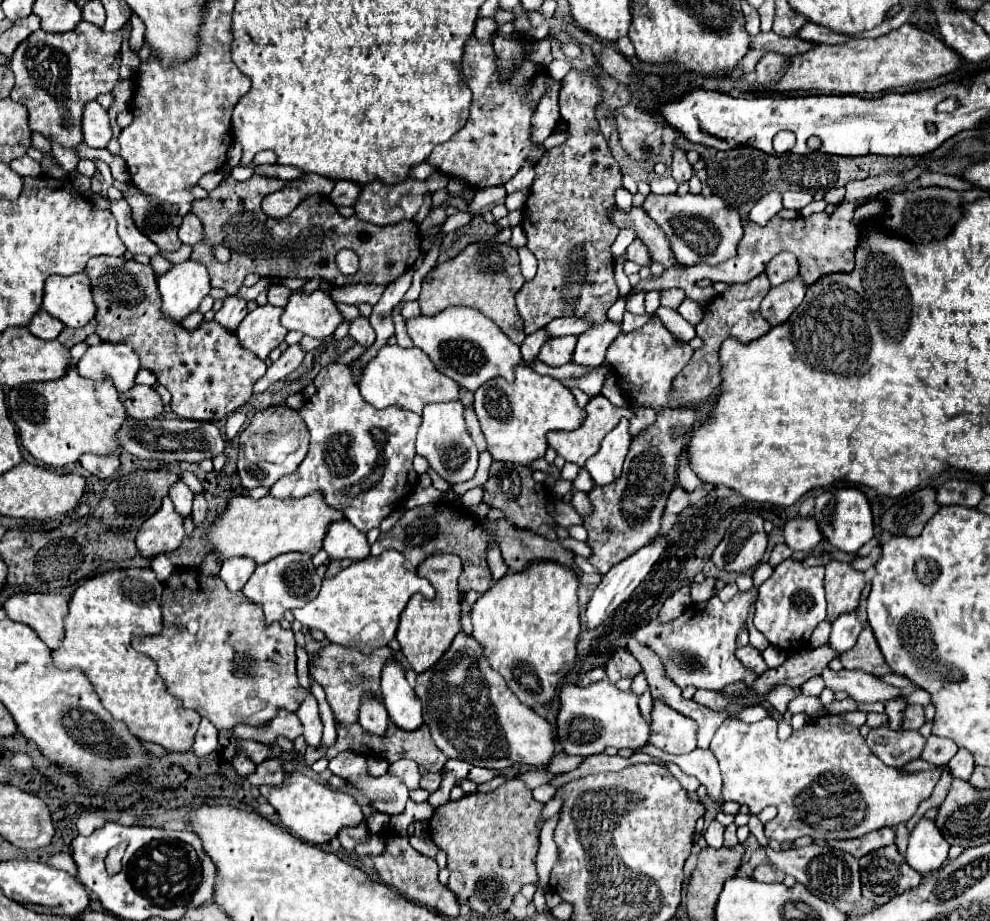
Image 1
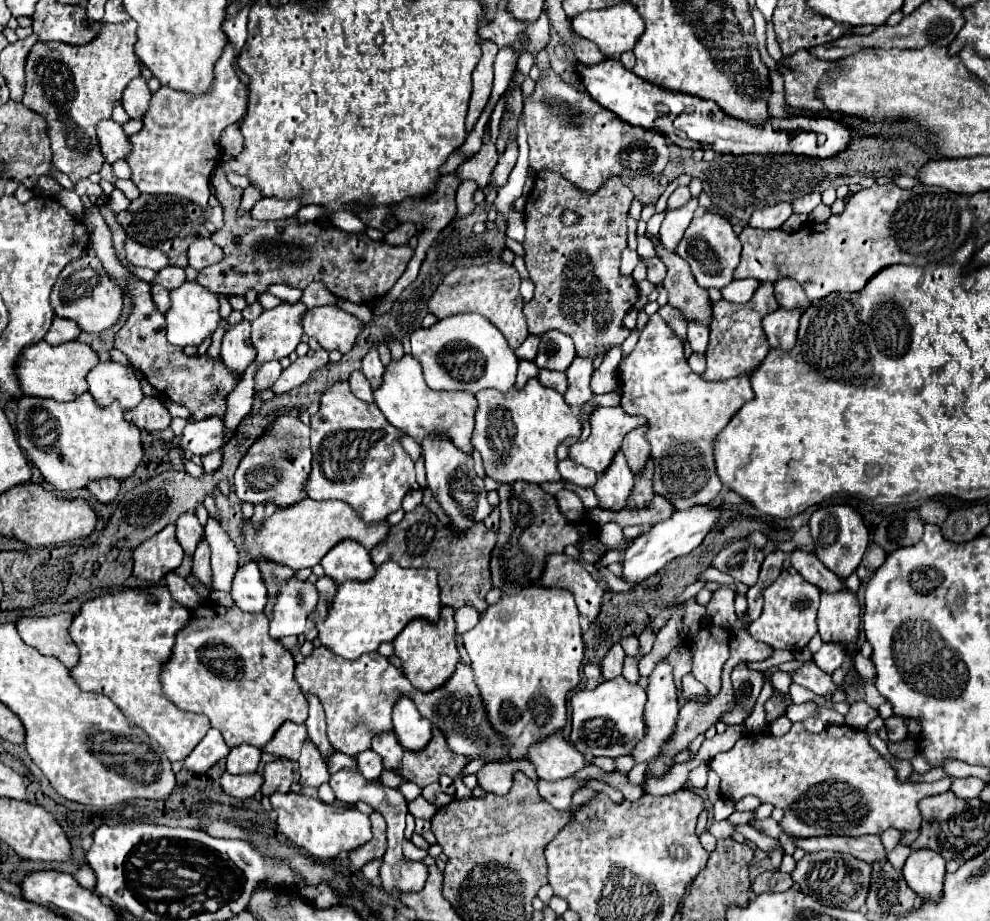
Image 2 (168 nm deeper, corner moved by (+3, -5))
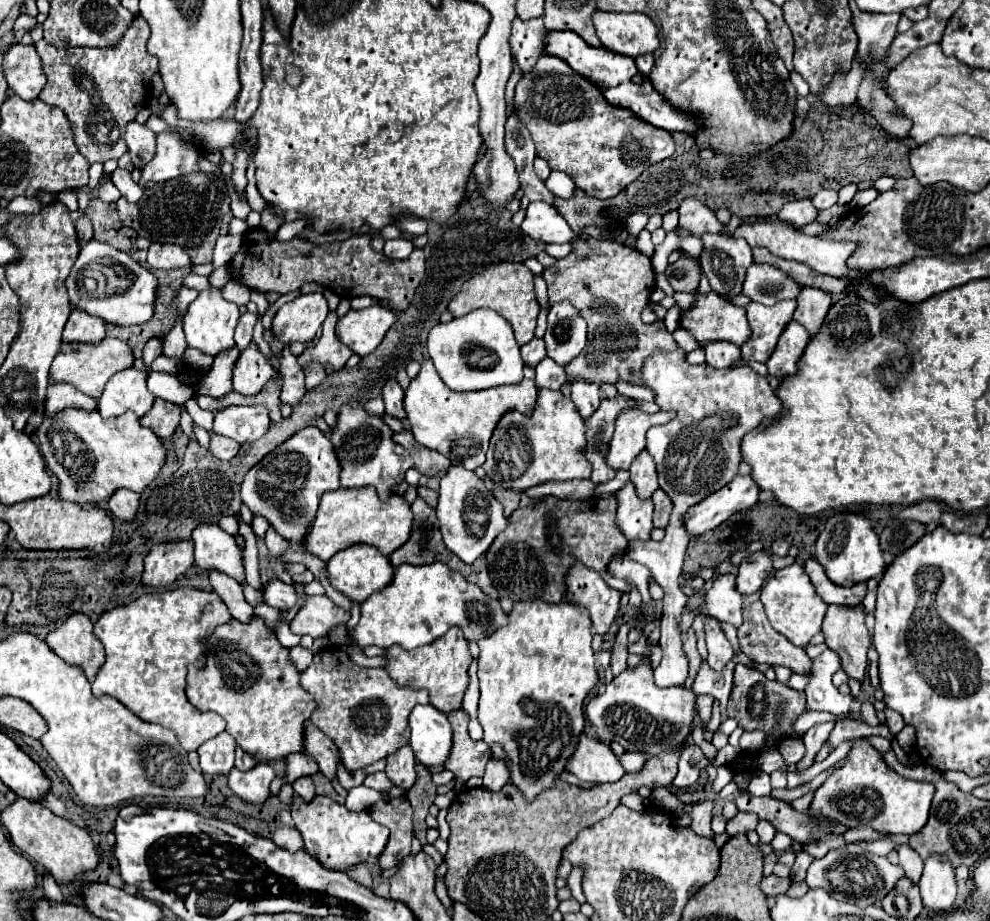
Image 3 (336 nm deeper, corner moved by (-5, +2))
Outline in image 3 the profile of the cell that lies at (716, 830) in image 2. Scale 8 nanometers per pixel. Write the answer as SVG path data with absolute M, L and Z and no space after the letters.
M738 813L734 819L728 821L726 833L728 833L728 837L738 835L738 833L748 833L748 831L754 831L756 825L758 825L756 813Z

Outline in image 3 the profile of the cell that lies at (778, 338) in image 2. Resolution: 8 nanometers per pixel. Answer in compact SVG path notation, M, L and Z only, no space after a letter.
M790 321L788 327L784 329L784 333L780 335L780 341L778 341L772 357L766 361L768 375L778 377L778 379L794 375L794 371L798 371L798 361L806 349L808 341L810 341L808 331L804 331L804 327L800 327L800 323Z

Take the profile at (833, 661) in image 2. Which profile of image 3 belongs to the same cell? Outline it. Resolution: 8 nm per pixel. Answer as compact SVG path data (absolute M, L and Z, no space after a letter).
M824 651L812 659L812 669L808 673L808 685L804 689L808 699L808 709L828 711L834 715L846 715L852 709L852 697L840 695L832 683L832 675L840 669L840 657L834 651Z

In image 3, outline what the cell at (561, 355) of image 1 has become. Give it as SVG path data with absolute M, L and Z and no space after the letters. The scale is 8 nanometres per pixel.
M556 303L548 313L546 329L546 351L556 363L570 363L586 345L586 323L580 311L572 303Z

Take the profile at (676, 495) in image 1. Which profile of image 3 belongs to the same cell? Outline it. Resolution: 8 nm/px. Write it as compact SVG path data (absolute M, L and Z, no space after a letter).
M658 489L658 491L654 491L654 495L652 495L652 503L654 503L654 527L664 529L664 525L666 525L668 519L670 519L672 501L668 499L668 495L666 495L662 489Z

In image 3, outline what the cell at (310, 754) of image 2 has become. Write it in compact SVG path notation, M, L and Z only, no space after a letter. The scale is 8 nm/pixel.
M300 777L300 779L296 779L294 781L294 793L296 795L300 795L304 801L312 801L314 797L316 797L316 793L314 793L314 783L312 783L312 777Z

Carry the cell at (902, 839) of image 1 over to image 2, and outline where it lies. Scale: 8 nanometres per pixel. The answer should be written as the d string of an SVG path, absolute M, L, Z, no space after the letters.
M886 830L880 838L882 838L882 844L884 844L886 852L892 852L892 850L898 846L902 834L900 834L900 830Z

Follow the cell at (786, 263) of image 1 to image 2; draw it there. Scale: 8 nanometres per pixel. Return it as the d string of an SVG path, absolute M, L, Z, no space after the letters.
M780 278L780 282L774 282L774 294L776 294L776 300L782 308L796 308L798 306L798 308L806 310L810 306L810 300L806 298L804 290L792 278Z

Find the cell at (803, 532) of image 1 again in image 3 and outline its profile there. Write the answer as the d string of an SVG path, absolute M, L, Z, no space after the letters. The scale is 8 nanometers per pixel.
M808 559L806 561L806 571L812 579L812 585L816 587L818 595L824 599L824 603L828 605L840 605L840 607L856 607L864 601L866 597L866 583L858 583L850 589L846 587L838 587L832 581L828 581L824 569L820 567L820 563L816 559Z

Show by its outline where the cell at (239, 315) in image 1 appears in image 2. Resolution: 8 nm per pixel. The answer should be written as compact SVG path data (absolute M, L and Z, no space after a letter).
M242 320L238 324L232 324L224 338L222 338L222 360L228 366L230 372L236 376L242 376L246 366L254 360L256 350L250 344L250 322Z

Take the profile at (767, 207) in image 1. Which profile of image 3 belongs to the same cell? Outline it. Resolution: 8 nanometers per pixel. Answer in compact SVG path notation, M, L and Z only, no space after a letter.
M802 199L802 201L790 201L782 207L782 211L778 213L778 217L782 221L790 221L796 227L804 227L808 223L814 223L818 217L818 209L812 207L810 199Z

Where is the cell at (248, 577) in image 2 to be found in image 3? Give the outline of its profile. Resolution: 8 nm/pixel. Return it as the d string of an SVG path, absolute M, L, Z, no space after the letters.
M278 579L270 581L268 585L264 585L264 603L276 609L292 609L292 607L304 607L304 597L300 599L294 591L292 585L286 585Z

